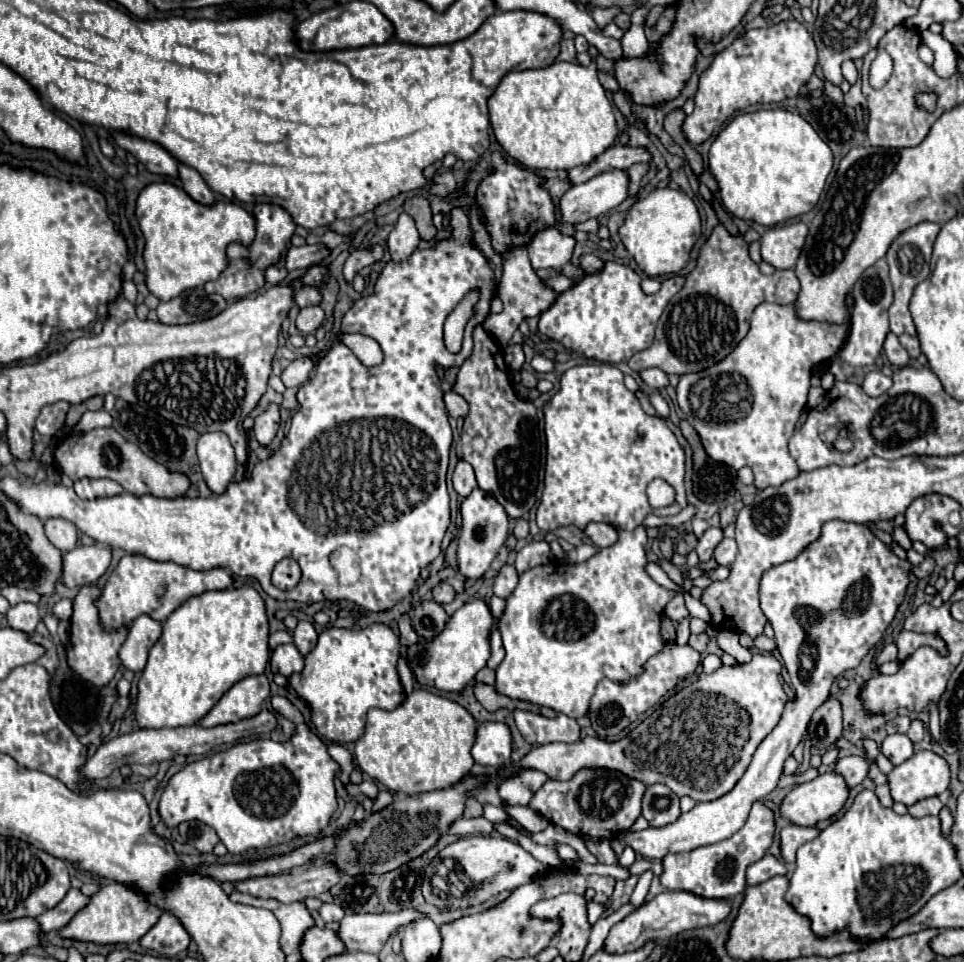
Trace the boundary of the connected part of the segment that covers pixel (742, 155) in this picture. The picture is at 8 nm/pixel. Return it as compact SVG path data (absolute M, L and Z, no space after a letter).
M761 109L737 115L709 149L713 173L725 209L745 221L773 227L815 207L833 167L833 153L799 115L785 109Z

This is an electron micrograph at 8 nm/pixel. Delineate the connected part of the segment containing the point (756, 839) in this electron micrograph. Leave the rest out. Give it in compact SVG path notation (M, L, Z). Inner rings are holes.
M755 801L749 813L747 823L729 839L719 841L715 845L699 847L691 853L665 855L663 857L663 873L661 885L671 891L695 891L695 895L711 895L715 899L731 899L745 891L745 869L759 861L773 843L775 835L775 817L769 807L761 801Z

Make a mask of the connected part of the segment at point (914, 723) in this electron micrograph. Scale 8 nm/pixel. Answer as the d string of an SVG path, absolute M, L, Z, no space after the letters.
M911 719L911 727L909 727L907 735L909 735L909 739L911 739L913 743L923 741L923 737L925 737L925 725L923 725L923 721L919 721L919 719Z

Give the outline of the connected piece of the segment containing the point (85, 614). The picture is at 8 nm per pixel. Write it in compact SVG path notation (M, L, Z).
M85 585L79 589L77 597L73 599L73 617L71 617L71 629L69 629L67 663L75 673L79 673L89 683L95 683L97 687L105 687L113 679L113 675L117 673L117 669L121 665L119 649L127 639L129 625L123 625L117 631L105 631L101 621L99 621L99 609L95 605L99 595L101 595L99 585Z

